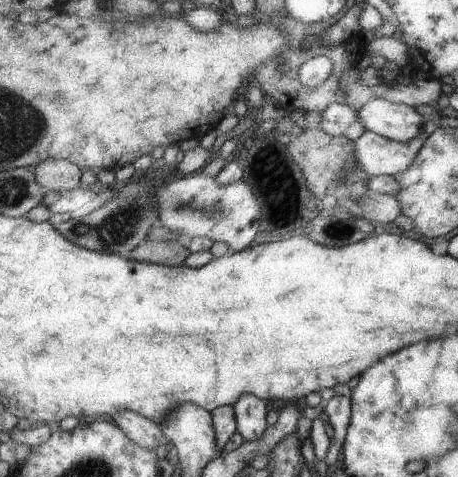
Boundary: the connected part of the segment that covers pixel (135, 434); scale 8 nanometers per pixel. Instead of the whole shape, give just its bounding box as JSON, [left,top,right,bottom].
[114,410,169,450]

